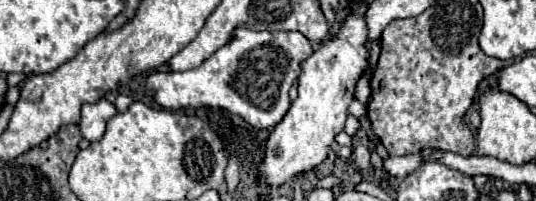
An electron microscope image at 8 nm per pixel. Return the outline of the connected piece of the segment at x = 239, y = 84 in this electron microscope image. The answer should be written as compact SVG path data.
M236 29L234 37L206 59L198 69L180 73L152 73L148 75L148 89L164 109L184 107L218 107L240 115L256 129L272 129L290 109L288 89L300 75L300 61L312 53L310 41L302 33L284 31L250 31Z

